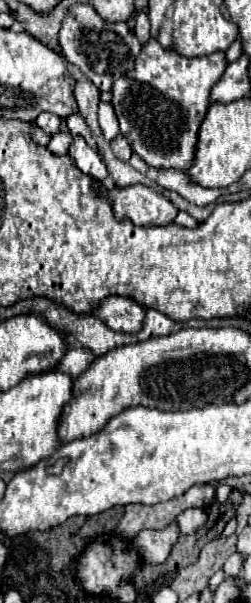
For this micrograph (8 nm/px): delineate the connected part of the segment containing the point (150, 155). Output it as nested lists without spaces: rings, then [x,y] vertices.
[[[150,40],[142,48],[134,70],[114,82],[112,106],[120,122],[120,132],[146,164],[174,170],[186,170],[186,166],[190,166],[198,122],[202,122],[202,114],[206,114],[210,86],[218,82],[224,68],[224,52],[184,58],[176,52],[162,50],[158,42]]]

